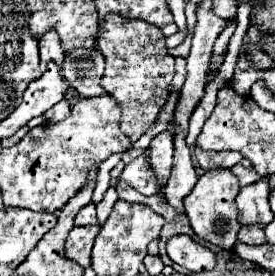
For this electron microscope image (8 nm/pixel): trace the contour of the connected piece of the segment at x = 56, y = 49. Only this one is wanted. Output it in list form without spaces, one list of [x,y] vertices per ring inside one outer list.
[[[45,31],[45,37],[39,39],[39,53],[41,53],[41,69],[45,69],[47,61],[55,61],[57,65],[61,65],[65,53],[59,35],[55,31]]]

